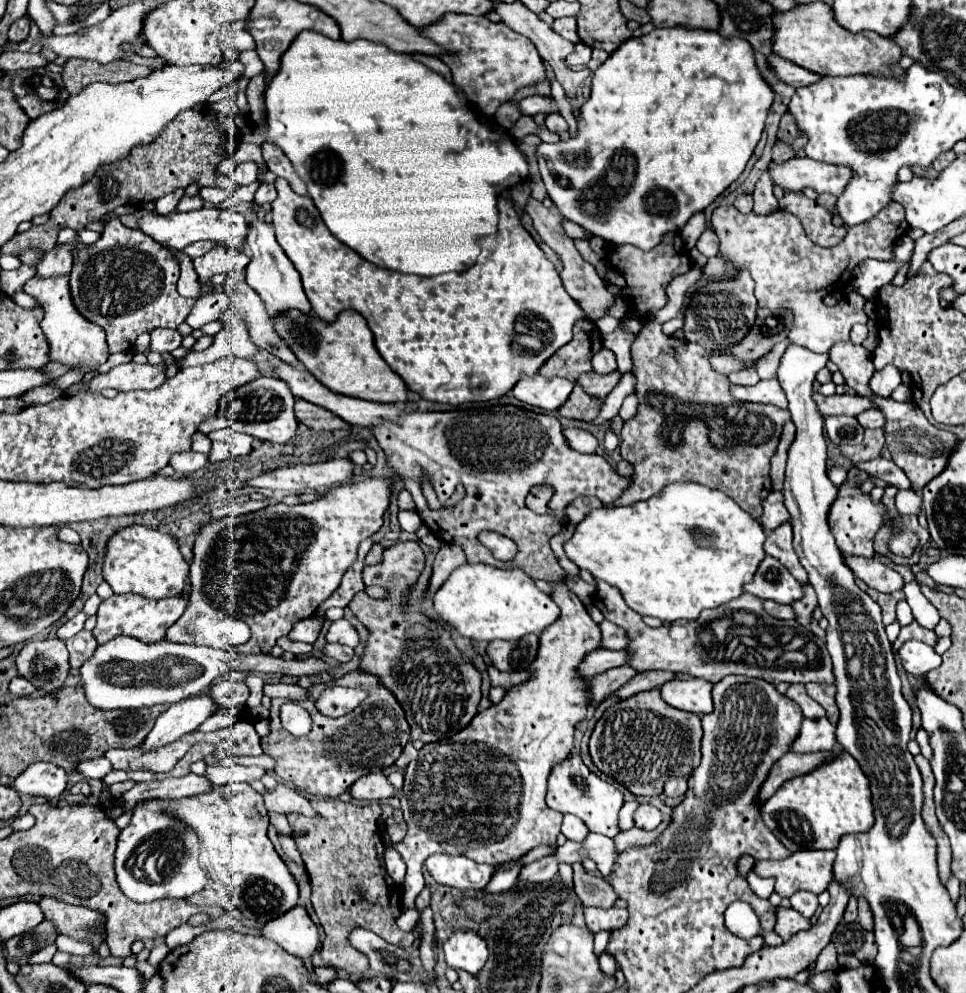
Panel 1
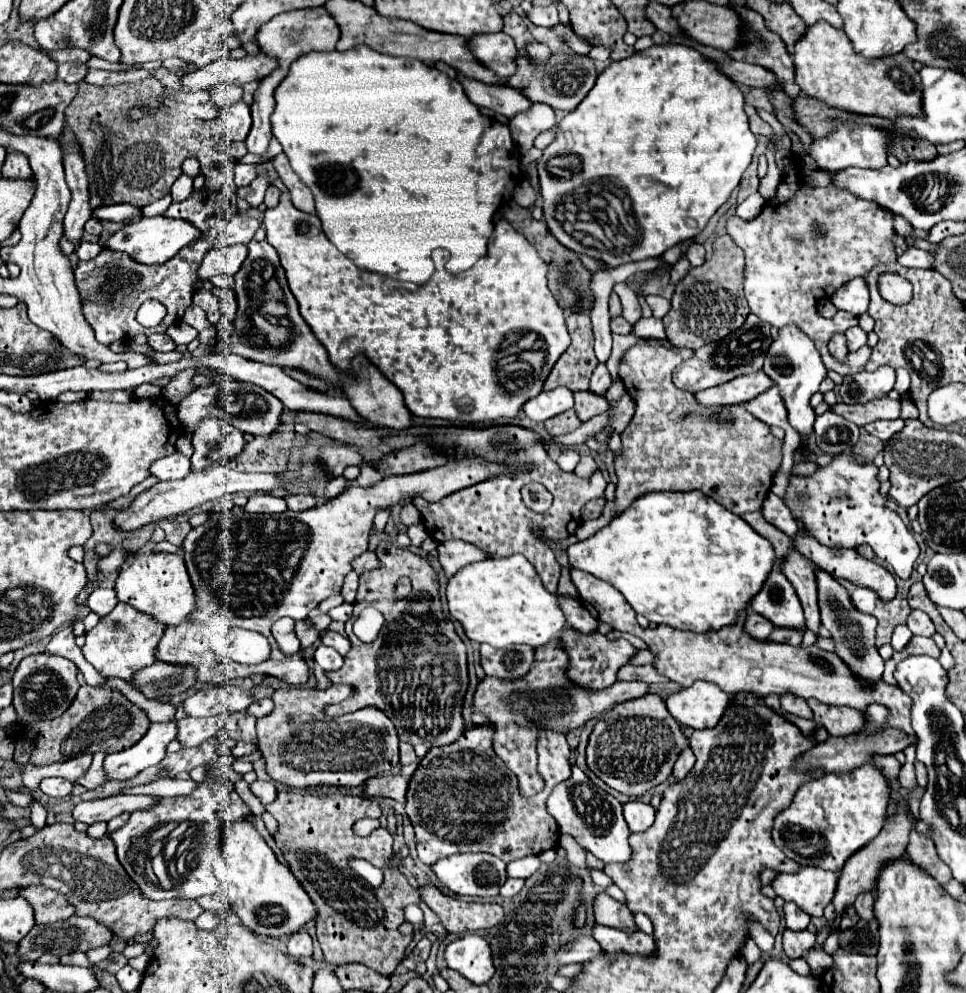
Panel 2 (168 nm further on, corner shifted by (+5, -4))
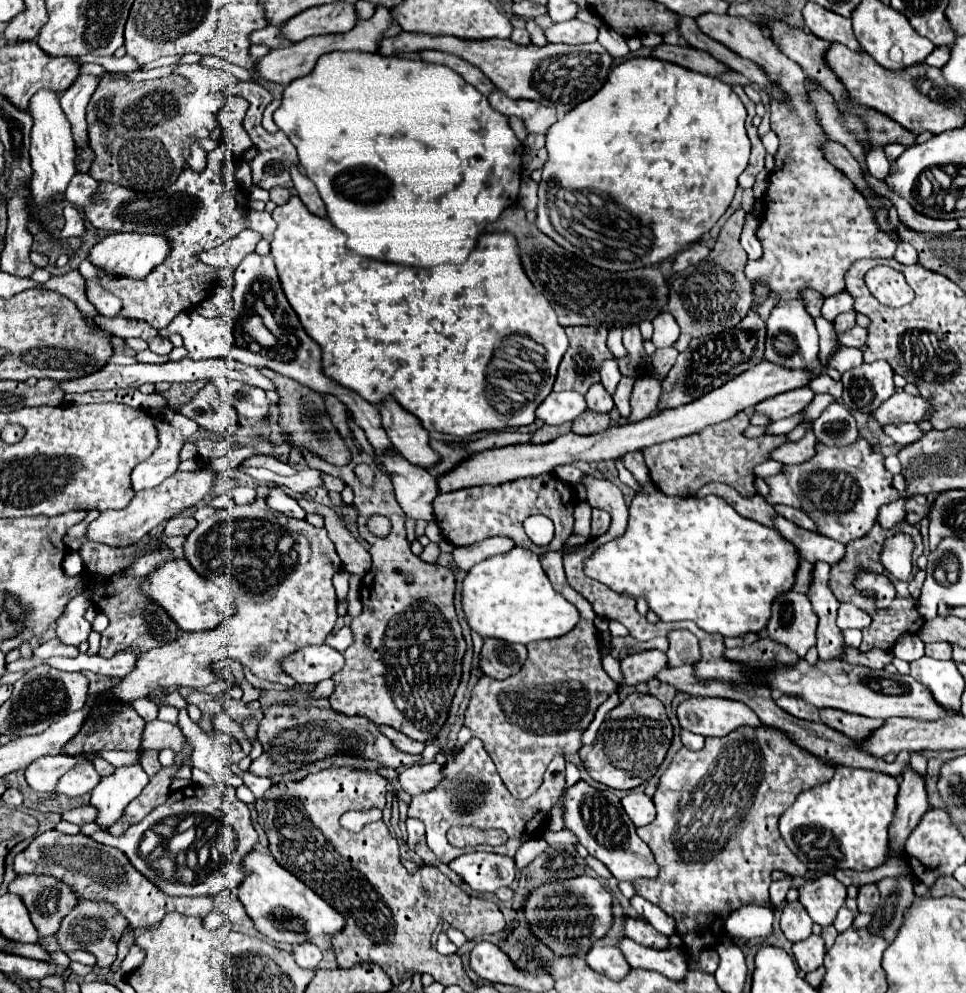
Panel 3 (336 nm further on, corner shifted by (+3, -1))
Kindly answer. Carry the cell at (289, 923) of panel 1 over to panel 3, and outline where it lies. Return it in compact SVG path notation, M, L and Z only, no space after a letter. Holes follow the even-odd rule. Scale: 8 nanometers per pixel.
M301 943L293 949L293 957L297 961L299 967L305 967L305 969L315 969L321 961L321 951L315 943Z

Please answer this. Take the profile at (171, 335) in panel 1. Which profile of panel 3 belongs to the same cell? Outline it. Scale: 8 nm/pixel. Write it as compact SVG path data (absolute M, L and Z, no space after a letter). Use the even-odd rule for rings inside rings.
M161 335L149 337L149 339L147 339L147 343L149 343L149 349L151 349L153 353L157 353L157 355L169 355L169 353L171 353L171 349L173 349L171 341L169 341L167 337L161 337Z

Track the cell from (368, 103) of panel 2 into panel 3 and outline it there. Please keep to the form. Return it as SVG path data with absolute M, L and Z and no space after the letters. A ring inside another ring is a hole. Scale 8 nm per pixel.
M333 51L329 55L321 55L317 59L315 69L301 79L289 83L283 91L283 99L279 109L273 115L277 127L289 137L289 141L297 149L297 157L305 175L315 183L325 207L329 221L347 233L347 247L361 257L377 259L385 263L395 263L403 267L421 267L429 269L445 263L465 263L469 259L473 247L477 247L477 237L481 231L495 221L503 209L517 201L519 181L521 181L521 155L523 145L515 137L513 129L505 115L497 113L491 105L487 105L487 97L481 95L473 85L465 83L453 69L445 65L433 65L427 61L403 59L403 57L387 57L381 53L361 53L361 51Z

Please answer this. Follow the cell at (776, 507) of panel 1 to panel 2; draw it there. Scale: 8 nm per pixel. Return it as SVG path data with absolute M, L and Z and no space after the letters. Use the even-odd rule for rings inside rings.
M769 492L767 498L765 498L765 502L763 502L763 516L765 516L767 522L771 522L773 526L777 526L781 532L785 532L791 538L801 530L799 522L787 510L785 502L779 496L775 496L773 492Z

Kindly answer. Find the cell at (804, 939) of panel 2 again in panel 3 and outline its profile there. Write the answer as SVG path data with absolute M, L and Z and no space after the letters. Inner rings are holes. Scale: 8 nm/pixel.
M811 935L809 939L793 943L791 951L793 951L793 957L795 957L799 969L805 971L805 973L809 973L809 971L813 971L813 969L823 965L825 943L823 943L821 935Z

